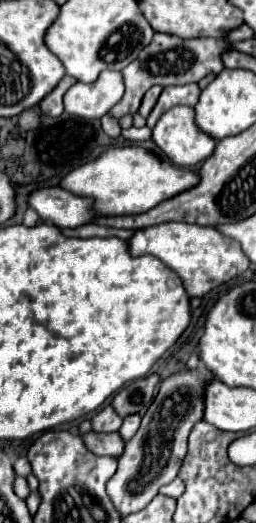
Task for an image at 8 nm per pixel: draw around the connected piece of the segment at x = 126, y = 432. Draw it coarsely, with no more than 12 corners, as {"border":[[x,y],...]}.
{"border":[[129,415],[123,419],[119,435],[123,441],[137,433],[139,415]]}

